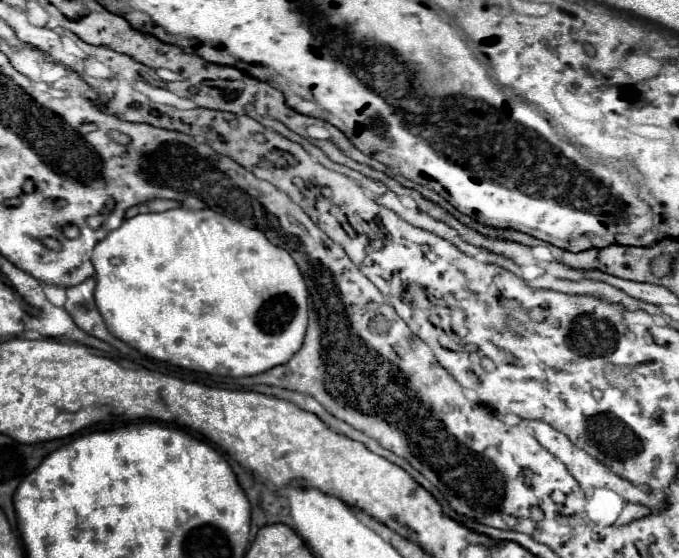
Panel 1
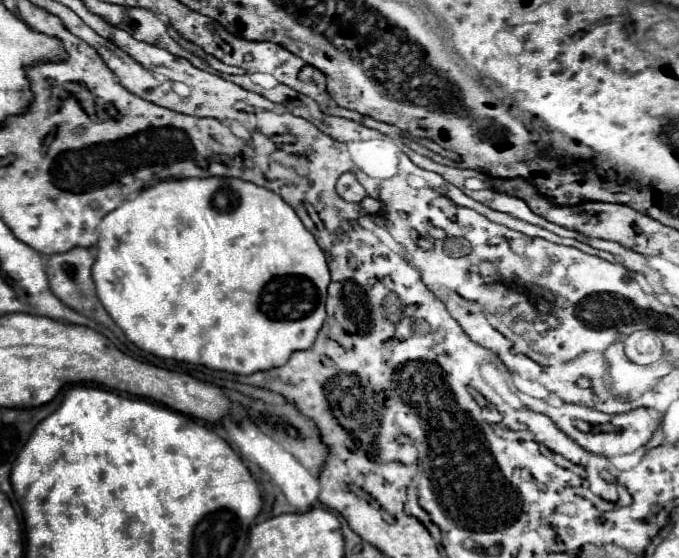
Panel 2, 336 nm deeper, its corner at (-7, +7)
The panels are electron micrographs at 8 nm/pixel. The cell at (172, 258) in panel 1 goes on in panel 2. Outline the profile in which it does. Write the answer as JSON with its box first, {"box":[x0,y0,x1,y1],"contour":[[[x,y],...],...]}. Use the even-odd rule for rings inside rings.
{"box":[92,177,330,375],"contour":[[[186,177],[176,181],[158,181],[122,201],[120,207],[116,207],[114,211],[106,213],[98,225],[98,235],[98,255],[92,265],[96,295],[104,309],[108,309],[108,315],[114,319],[114,323],[124,331],[128,341],[156,357],[204,365],[208,369],[226,371],[234,375],[252,375],[256,371],[282,367],[294,351],[310,349],[326,319],[324,303],[326,287],[330,283],[326,255],[318,247],[314,235],[302,225],[296,211],[280,195],[266,187],[258,187],[236,177]]]}

